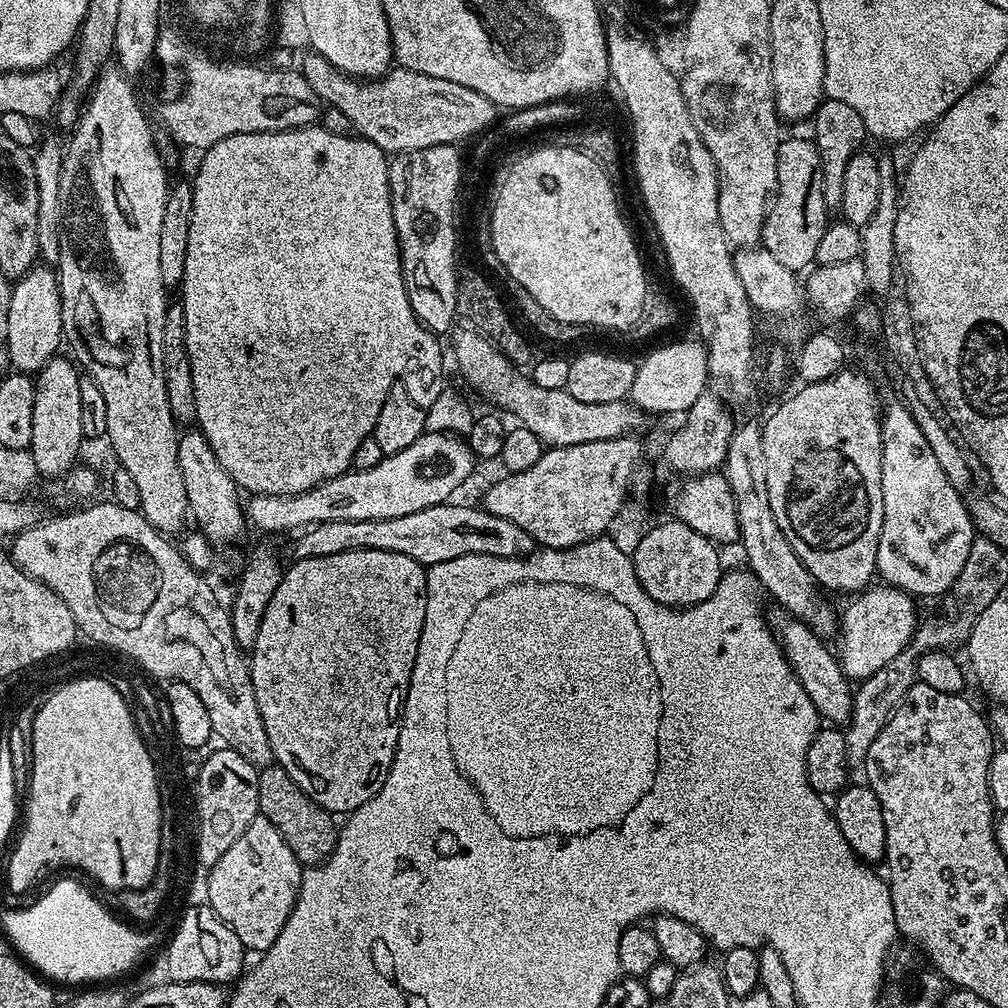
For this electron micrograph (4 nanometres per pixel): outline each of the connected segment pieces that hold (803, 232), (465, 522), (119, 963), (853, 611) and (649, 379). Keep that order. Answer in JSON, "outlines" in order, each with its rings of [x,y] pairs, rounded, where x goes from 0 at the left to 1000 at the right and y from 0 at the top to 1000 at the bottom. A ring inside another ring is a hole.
{"outlines":[[[[775,138],[770,189],[762,208],[762,215],[756,224],[754,242],[760,248],[764,248],[769,258],[780,264],[780,268],[791,272],[797,271],[809,259],[812,244],[821,229],[823,221],[821,214],[823,207],[817,199],[815,165],[809,142],[805,138]]],[[[441,498],[423,506],[411,506],[411,510],[399,510],[399,514],[365,514],[363,516],[340,516],[311,520],[293,533],[291,553],[323,554],[327,550],[343,550],[347,546],[383,546],[391,550],[403,550],[411,558],[428,562],[435,558],[446,558],[446,554],[458,554],[462,550],[493,552],[507,557],[514,552],[527,553],[533,538],[522,530],[506,514],[494,514],[479,502],[467,504],[464,500]]],[[[60,873],[50,880],[34,897],[20,903],[10,903],[2,909],[2,919],[14,941],[43,969],[55,975],[107,974],[109,970],[129,963],[153,938],[162,938],[170,926],[170,916],[154,914],[149,925],[139,927],[122,912],[117,913],[88,883],[73,873]]],[[[862,581],[848,593],[842,594],[845,596],[841,604],[835,607],[831,615],[831,656],[833,664],[845,677],[863,673],[863,669],[875,665],[883,653],[895,649],[911,622],[910,596],[906,592],[888,581],[869,582]]],[[[690,335],[675,337],[672,341],[659,341],[656,345],[649,346],[639,358],[634,358],[625,397],[644,411],[679,411],[685,403],[688,403],[688,399],[692,399],[692,391],[700,388],[703,381],[701,345]]]]}

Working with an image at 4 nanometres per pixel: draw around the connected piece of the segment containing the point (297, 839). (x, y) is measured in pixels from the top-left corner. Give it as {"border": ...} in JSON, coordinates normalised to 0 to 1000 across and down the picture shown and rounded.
{"border":[[[271,756],[259,761],[257,767],[257,809],[266,813],[274,820],[276,827],[280,827],[284,839],[292,843],[299,858],[313,859],[325,852],[326,847],[333,843],[335,828],[335,817],[329,814],[332,813],[330,807],[324,806],[319,800],[315,800],[315,796],[307,792],[277,758]]]}

